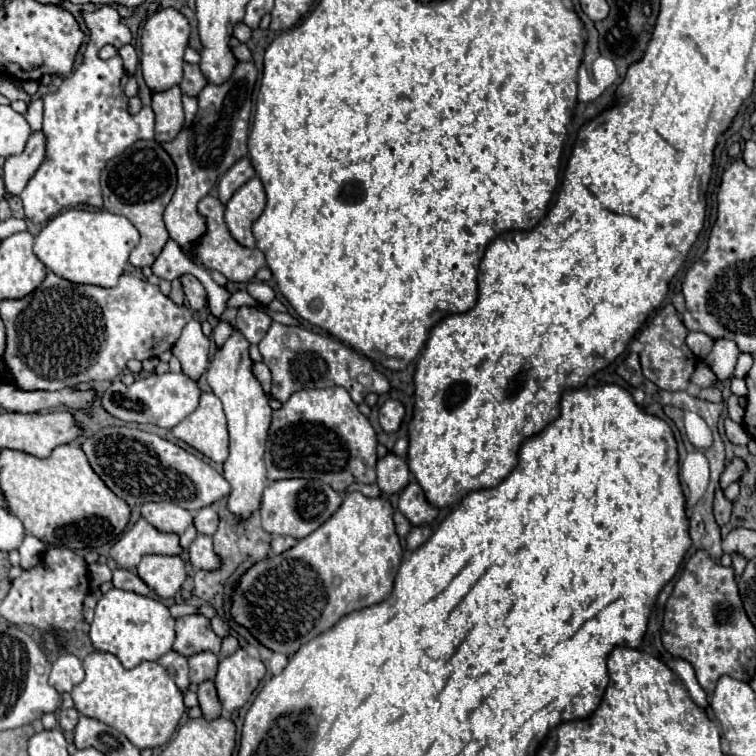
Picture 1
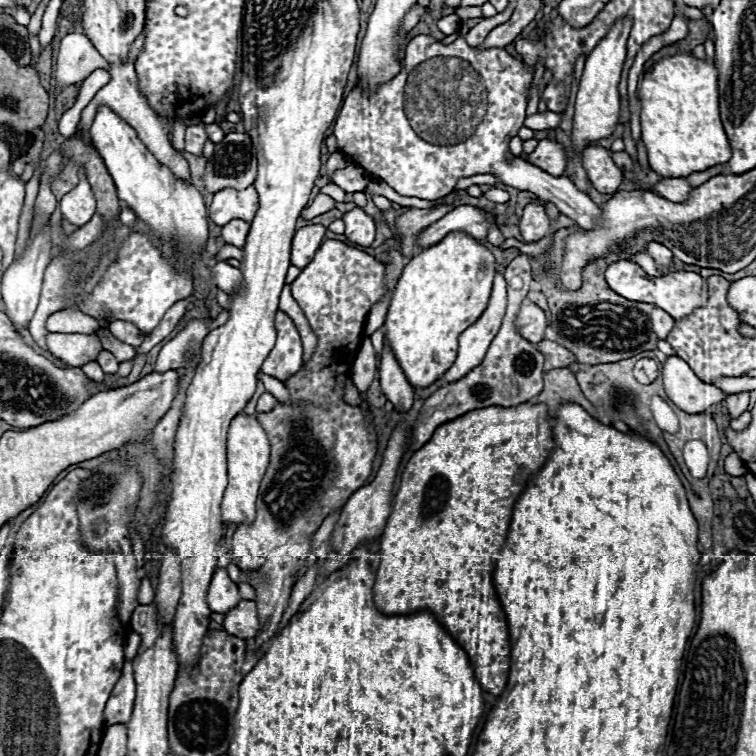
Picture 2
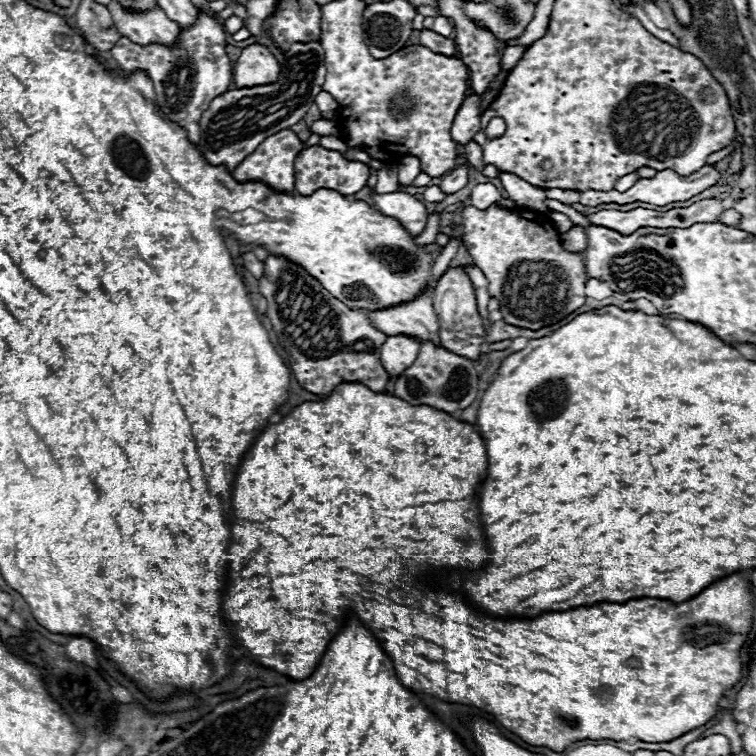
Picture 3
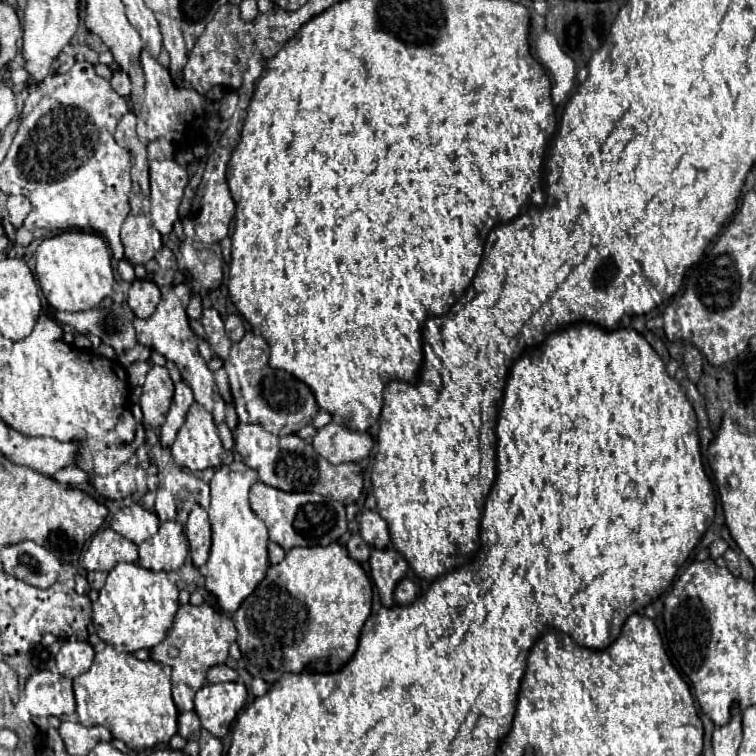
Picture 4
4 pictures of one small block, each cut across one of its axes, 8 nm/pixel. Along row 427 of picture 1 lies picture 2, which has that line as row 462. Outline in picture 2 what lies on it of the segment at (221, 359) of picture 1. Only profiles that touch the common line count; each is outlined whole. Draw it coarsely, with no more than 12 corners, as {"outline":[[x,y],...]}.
{"outline":[[254,416],[228,430],[226,524],[252,522],[270,442]]}

